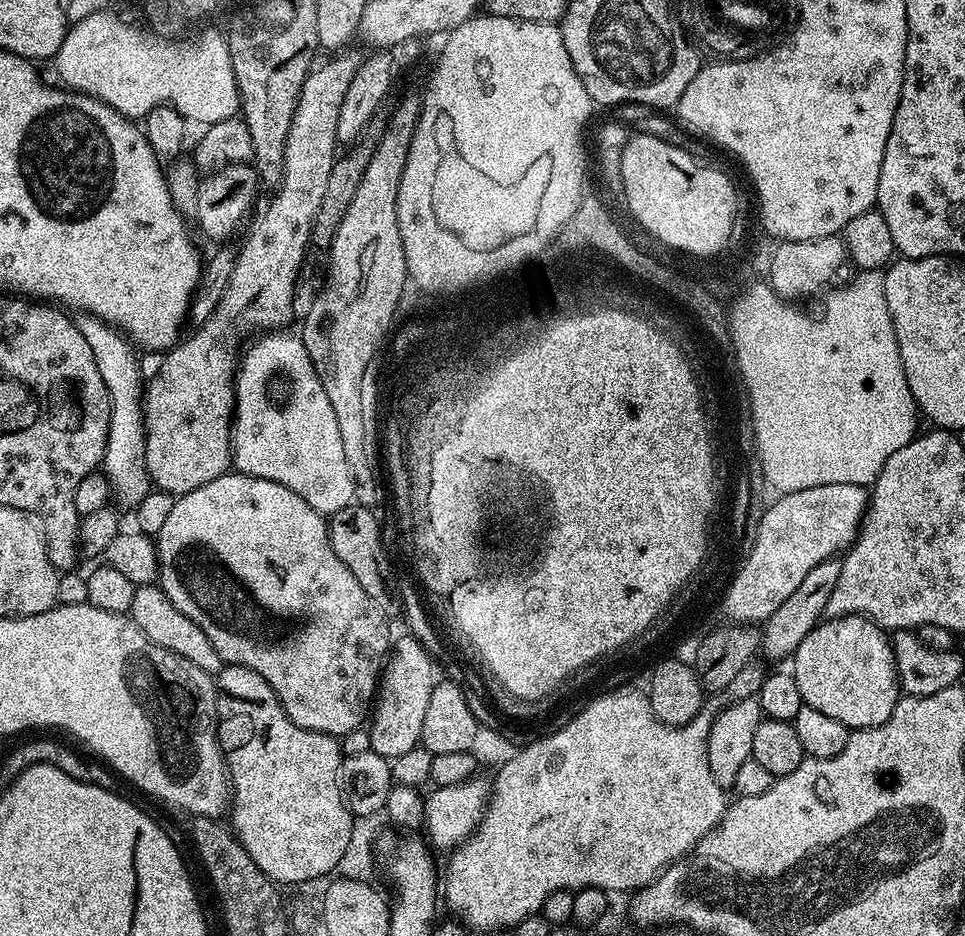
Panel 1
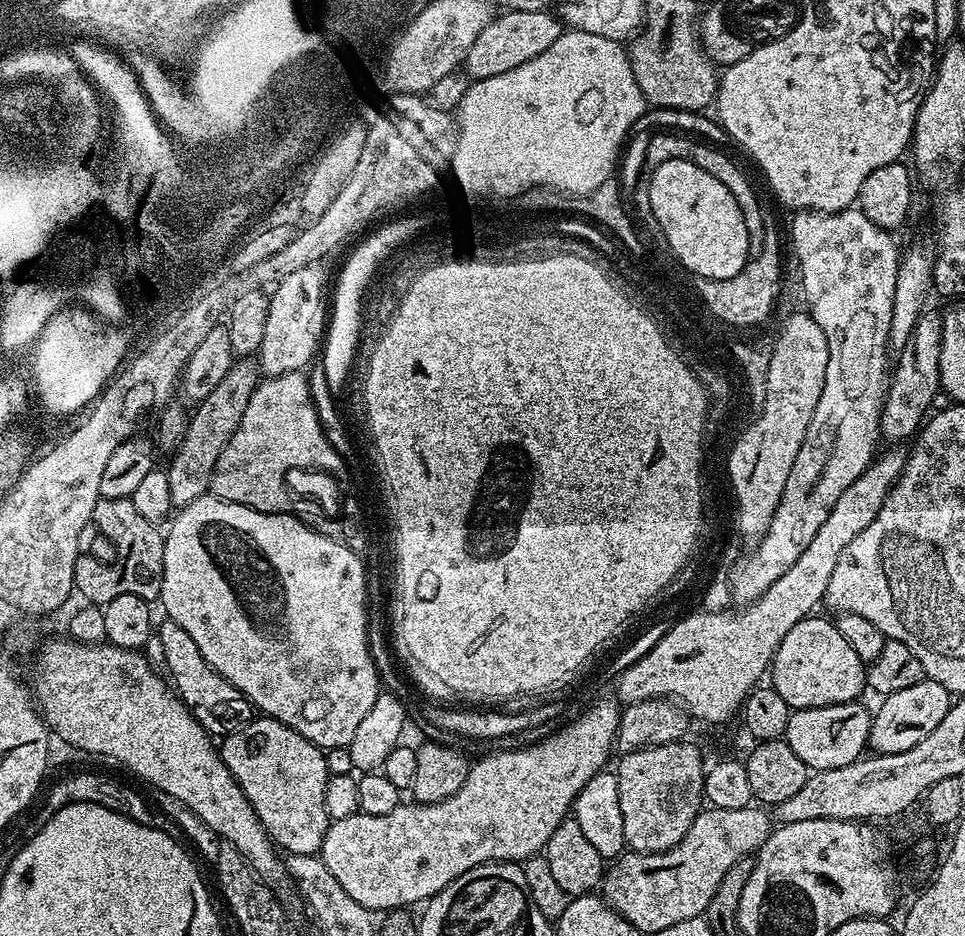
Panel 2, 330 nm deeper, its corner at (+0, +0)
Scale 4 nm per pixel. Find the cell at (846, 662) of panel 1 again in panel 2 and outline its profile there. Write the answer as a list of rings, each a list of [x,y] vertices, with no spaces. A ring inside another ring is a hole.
[[[813,614],[798,622],[798,626],[794,626],[790,634],[782,638],[772,659],[770,684],[778,690],[778,694],[782,694],[782,699],[793,710],[821,708],[831,704],[851,704],[861,699],[860,691],[865,691],[866,665],[862,662],[862,658],[858,658],[858,654],[854,654],[854,649],[844,641],[842,634],[838,634],[835,623],[831,619],[823,620],[820,614]]]

